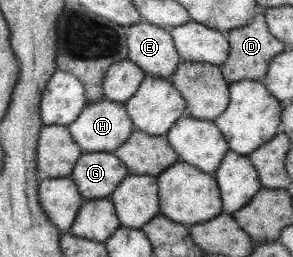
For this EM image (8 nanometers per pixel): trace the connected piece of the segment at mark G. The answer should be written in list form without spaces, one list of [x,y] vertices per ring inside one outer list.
[[[82,152],[69,176],[87,201],[108,198],[126,175],[126,167],[112,153]]]

